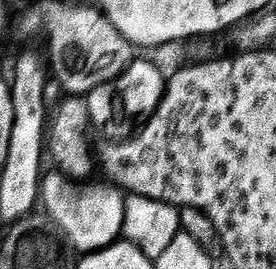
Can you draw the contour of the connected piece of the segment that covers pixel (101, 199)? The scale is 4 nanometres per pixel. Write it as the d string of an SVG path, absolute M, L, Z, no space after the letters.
M61 173L47 174L42 183L40 203L45 214L66 234L75 252L102 251L123 238L127 196L109 182L75 181Z

